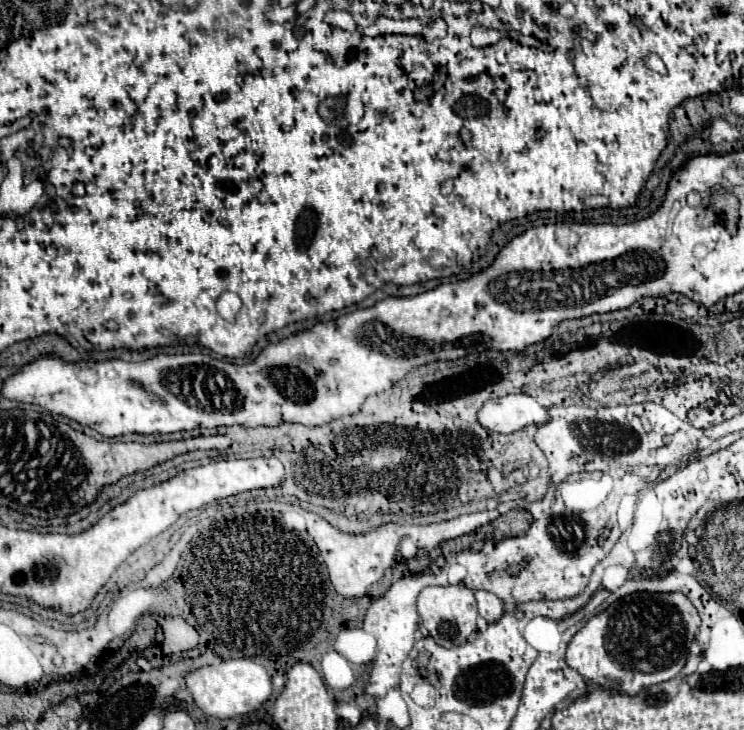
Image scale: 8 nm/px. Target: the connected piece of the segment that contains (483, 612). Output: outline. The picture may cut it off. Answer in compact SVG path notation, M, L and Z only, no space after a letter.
M475 591L475 599L477 599L477 607L479 607L479 615L487 621L487 623L495 623L501 619L503 611L503 601L489 591Z

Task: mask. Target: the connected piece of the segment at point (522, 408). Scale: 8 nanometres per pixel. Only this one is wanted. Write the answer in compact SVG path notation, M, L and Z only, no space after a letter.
M519 393L519 395L505 395L499 399L491 399L483 405L477 413L479 423L497 433L515 433L529 425L539 425L549 421L549 413L543 405L535 401L535 397Z

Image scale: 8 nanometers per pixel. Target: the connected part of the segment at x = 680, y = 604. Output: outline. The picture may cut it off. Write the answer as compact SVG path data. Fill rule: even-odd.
M633 593L589 619L571 639L565 661L587 683L637 695L649 685L679 675L699 625L699 613L683 593Z

